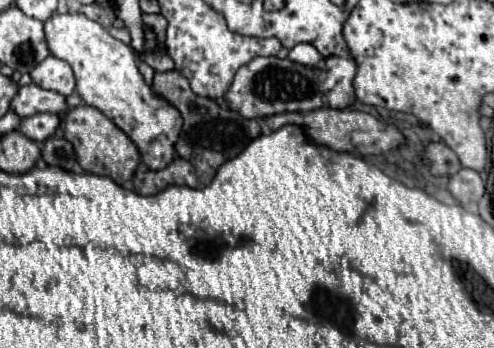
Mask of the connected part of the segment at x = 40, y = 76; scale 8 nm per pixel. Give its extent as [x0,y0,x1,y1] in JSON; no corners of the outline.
[31,56,75,96]

